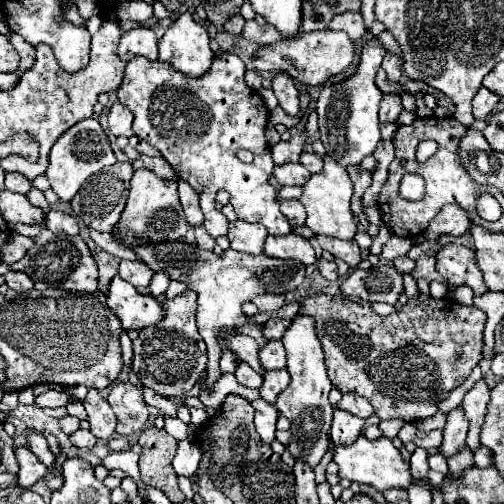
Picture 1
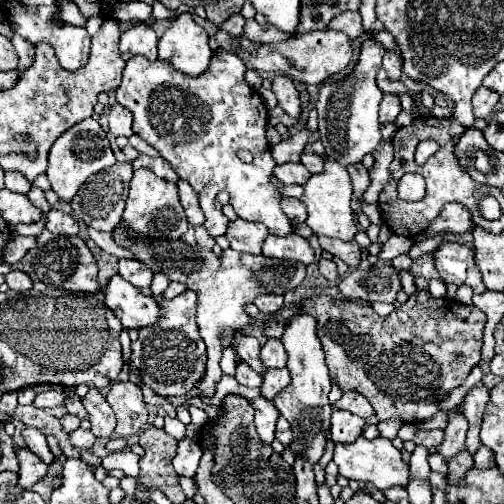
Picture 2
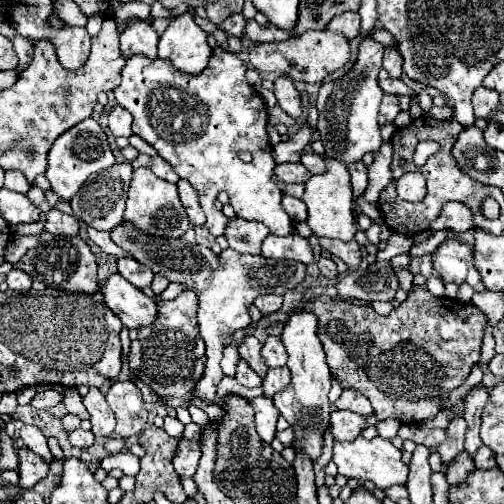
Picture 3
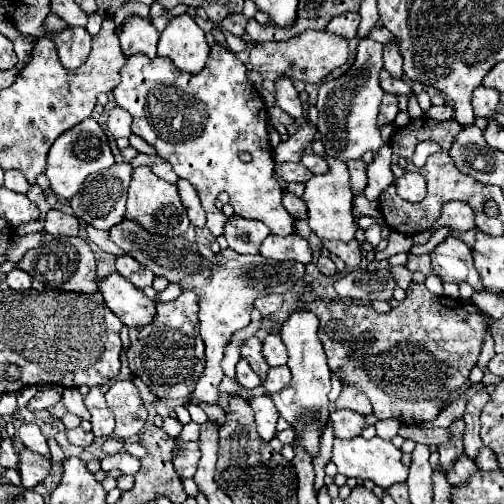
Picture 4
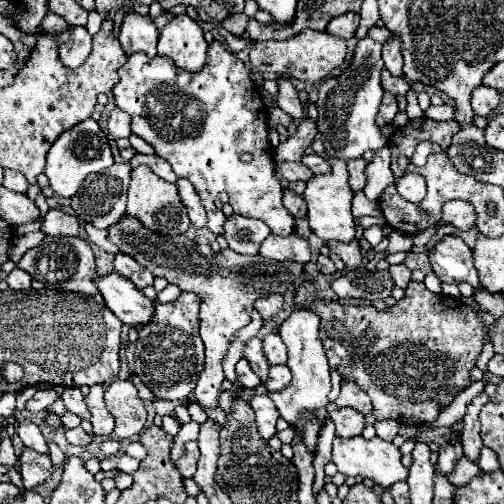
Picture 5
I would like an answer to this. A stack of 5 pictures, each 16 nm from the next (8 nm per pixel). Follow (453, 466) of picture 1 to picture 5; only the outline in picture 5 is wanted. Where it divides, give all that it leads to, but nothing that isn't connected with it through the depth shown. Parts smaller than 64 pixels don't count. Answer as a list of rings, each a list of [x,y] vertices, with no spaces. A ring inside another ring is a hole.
[[[463,456],[455,466],[454,471],[448,476],[448,480],[456,487],[465,486],[468,484],[469,479],[481,473],[482,470],[476,464],[469,462],[469,460]]]

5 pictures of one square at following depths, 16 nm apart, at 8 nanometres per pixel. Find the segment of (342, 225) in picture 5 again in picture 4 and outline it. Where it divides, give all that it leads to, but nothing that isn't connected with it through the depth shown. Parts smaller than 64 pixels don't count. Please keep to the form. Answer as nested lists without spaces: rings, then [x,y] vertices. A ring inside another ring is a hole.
[[[326,158],[328,162],[328,172],[320,174],[320,176],[312,176],[306,182],[306,190],[302,194],[306,206],[308,206],[308,224],[312,228],[312,232],[318,238],[330,238],[330,240],[342,240],[342,242],[350,242],[356,234],[356,222],[352,216],[352,188],[350,188],[350,176],[348,176],[348,168],[344,162],[336,160],[336,158]]]

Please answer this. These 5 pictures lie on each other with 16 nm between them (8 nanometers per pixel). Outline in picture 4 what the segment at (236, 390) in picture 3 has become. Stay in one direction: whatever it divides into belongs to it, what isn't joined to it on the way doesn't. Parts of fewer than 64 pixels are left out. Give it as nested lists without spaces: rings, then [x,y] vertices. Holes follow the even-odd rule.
[[[224,377],[219,386],[219,396],[224,393],[237,394],[241,397],[248,396],[250,399],[264,394],[264,387],[258,386],[253,389],[242,387],[236,380]]]

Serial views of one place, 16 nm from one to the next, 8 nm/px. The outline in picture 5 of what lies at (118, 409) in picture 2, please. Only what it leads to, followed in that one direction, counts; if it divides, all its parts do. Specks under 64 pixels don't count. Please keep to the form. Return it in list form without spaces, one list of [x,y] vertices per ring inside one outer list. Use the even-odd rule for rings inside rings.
[[[114,380],[104,394],[108,410],[114,414],[114,434],[120,440],[128,440],[144,428],[146,408],[138,396],[136,386],[130,380]]]

